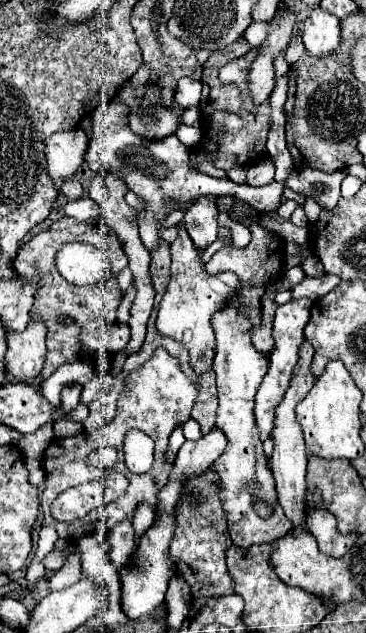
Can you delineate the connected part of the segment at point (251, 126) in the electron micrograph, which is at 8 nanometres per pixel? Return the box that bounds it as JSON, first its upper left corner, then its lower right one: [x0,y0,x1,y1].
[207,101,271,169]

